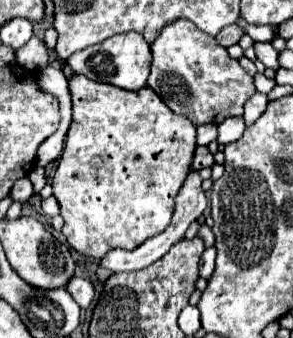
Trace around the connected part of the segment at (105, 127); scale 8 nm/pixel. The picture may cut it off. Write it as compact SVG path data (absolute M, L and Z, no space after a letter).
M77 73L69 79L73 101L73 121L65 137L65 149L53 177L53 195L61 205L65 219L63 235L67 243L81 255L103 259L109 249L135 249L171 223L175 197L187 179L193 151L195 125L175 115L151 87L139 91L123 91L109 83L97 83Z

